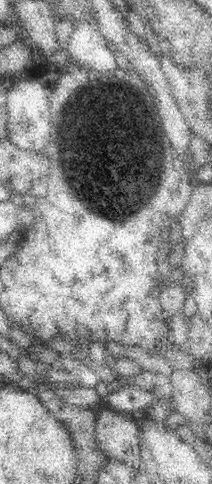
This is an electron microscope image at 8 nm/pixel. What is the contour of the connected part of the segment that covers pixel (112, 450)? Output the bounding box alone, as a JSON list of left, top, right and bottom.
[96,407,141,467]

